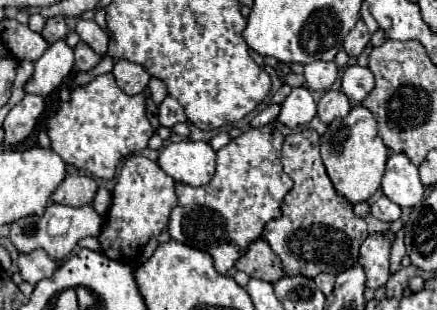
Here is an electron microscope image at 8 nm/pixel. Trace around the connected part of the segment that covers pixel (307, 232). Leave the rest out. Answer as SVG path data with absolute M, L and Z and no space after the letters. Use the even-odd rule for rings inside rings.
M315 130L289 134L283 142L281 162L295 186L285 196L281 218L271 220L265 226L263 238L267 238L273 252L281 258L287 274L303 274L313 278L321 272L339 274L355 266L359 248L367 238L367 224L363 218L353 214L353 206L345 198L335 194L335 188L319 156L319 134Z

